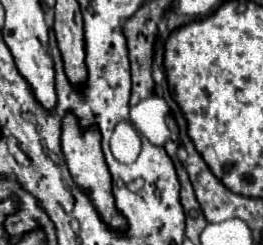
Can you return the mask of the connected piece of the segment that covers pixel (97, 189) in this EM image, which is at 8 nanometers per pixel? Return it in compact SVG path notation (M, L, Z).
M67 114L63 118L63 136L61 136L61 146L63 146L63 154L69 166L69 172L73 176L73 180L89 194L89 198L93 200L97 212L103 216L103 220L111 226L111 228L125 228L125 218L115 210L115 200L111 194L111 176L109 170L105 166L105 158L101 154L101 136L95 128L81 132L79 124L75 120L75 116Z

